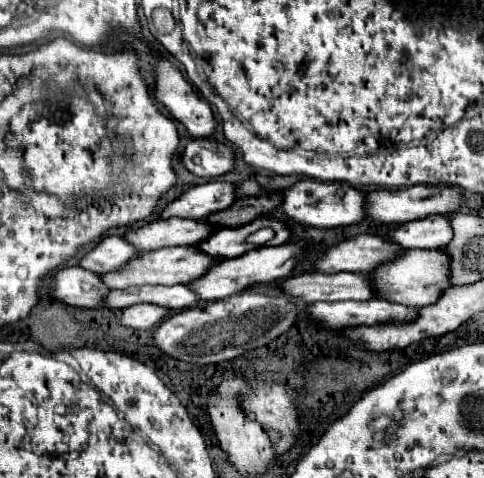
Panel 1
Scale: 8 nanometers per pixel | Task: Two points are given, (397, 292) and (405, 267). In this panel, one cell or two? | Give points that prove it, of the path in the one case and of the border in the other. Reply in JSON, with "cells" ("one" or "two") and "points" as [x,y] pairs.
{"cells":"one","points":[[403,280]]}

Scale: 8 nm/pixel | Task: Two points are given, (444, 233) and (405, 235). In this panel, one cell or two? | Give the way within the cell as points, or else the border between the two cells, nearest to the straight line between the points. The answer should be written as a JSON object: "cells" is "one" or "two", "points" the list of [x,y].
{"cells":"one","points":[[406,236]]}

